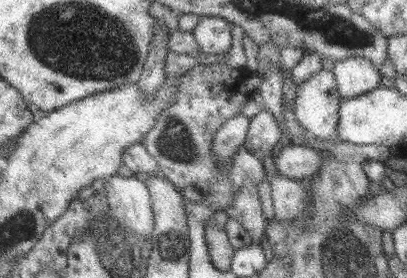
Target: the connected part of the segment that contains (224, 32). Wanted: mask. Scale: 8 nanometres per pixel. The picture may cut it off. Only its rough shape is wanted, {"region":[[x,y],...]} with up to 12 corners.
{"region":[[200,18],[193,34],[205,54],[232,48],[234,24]]}

